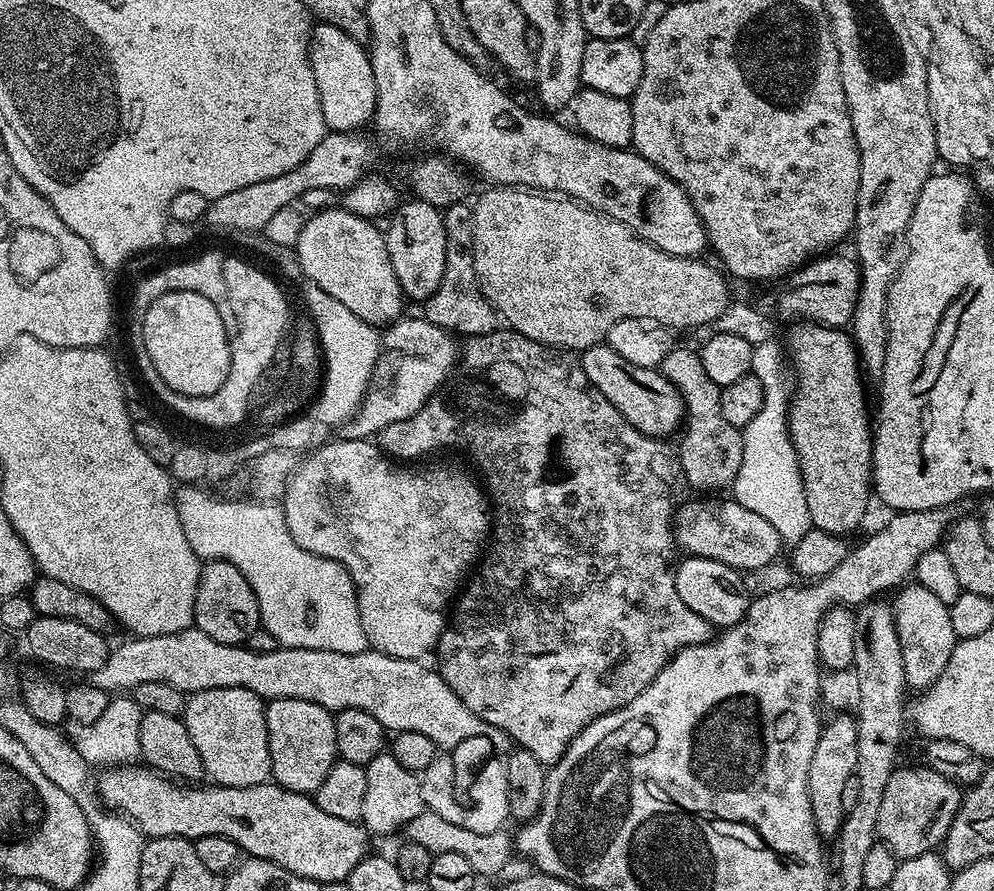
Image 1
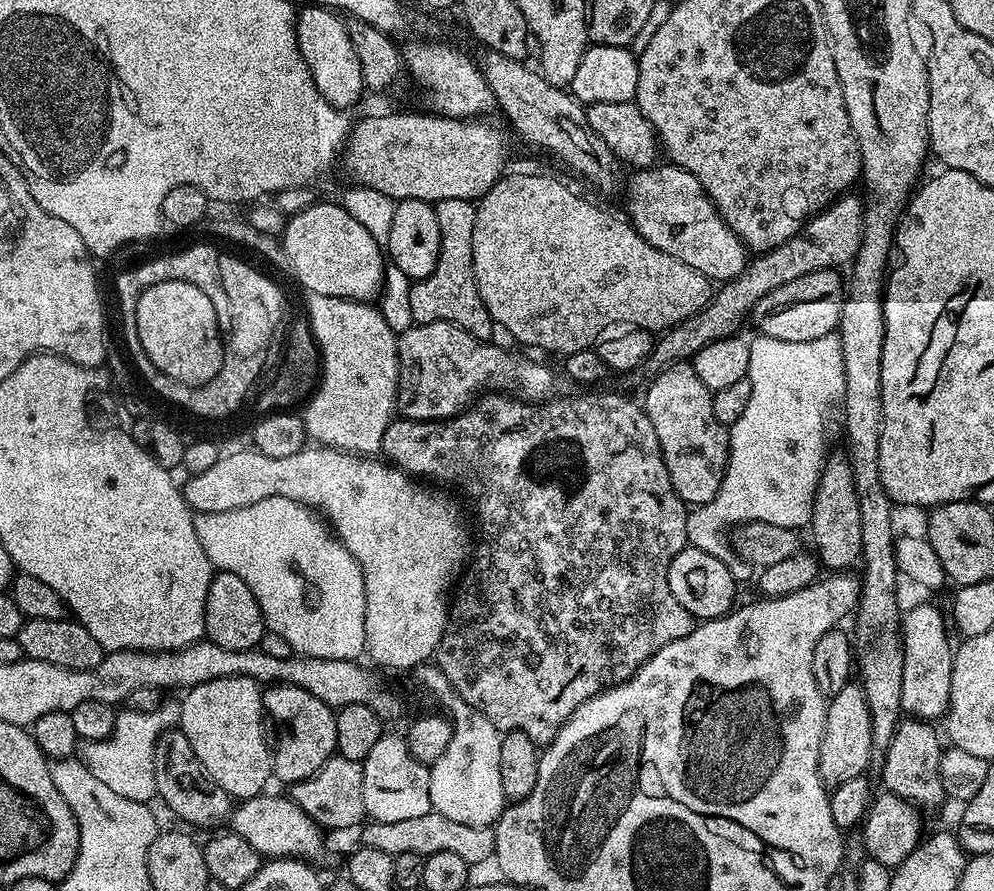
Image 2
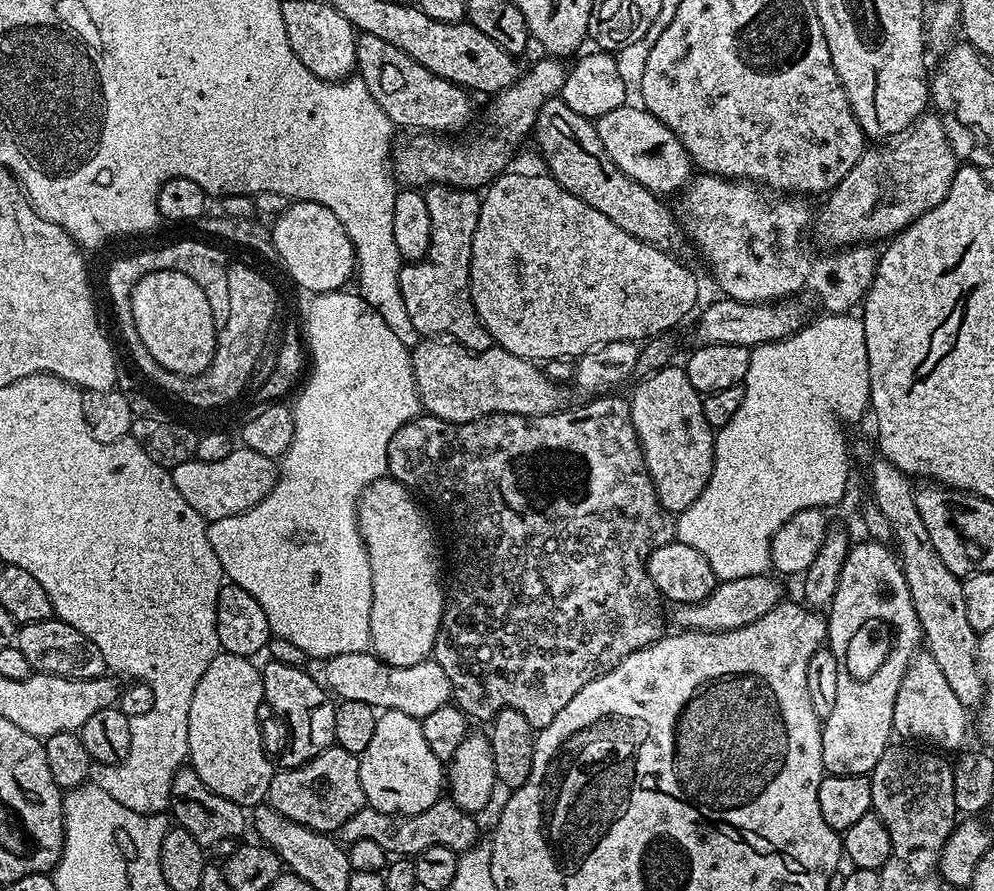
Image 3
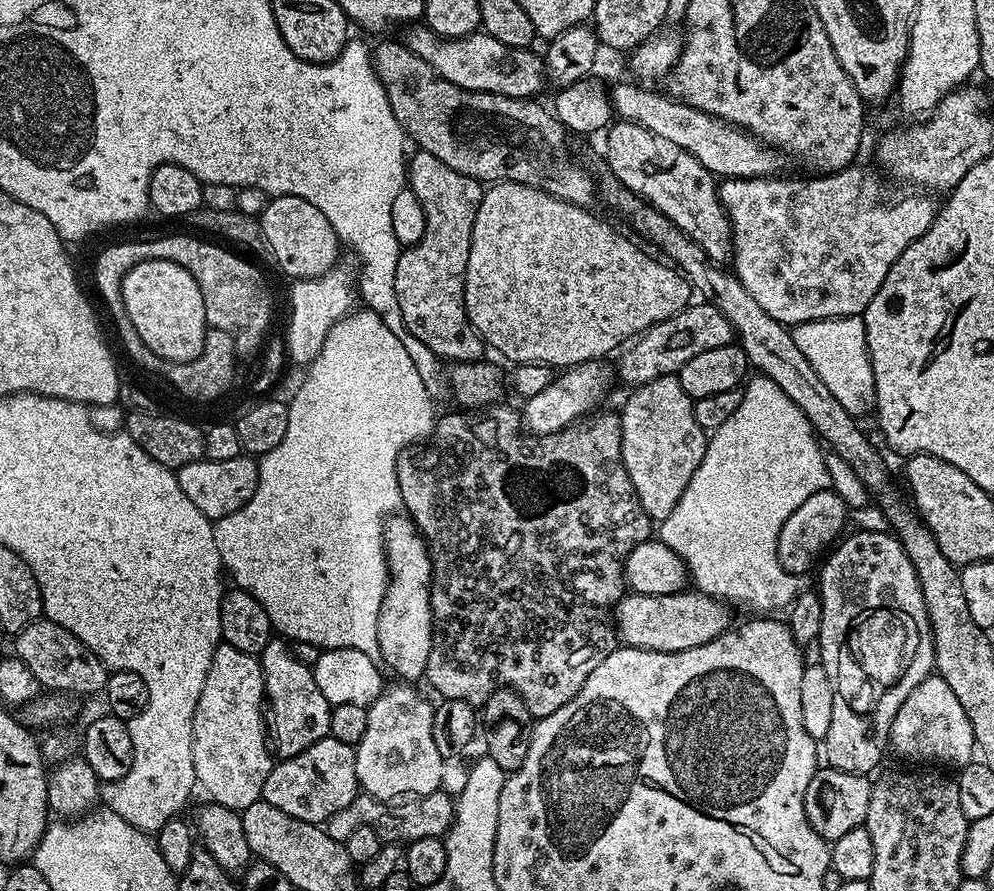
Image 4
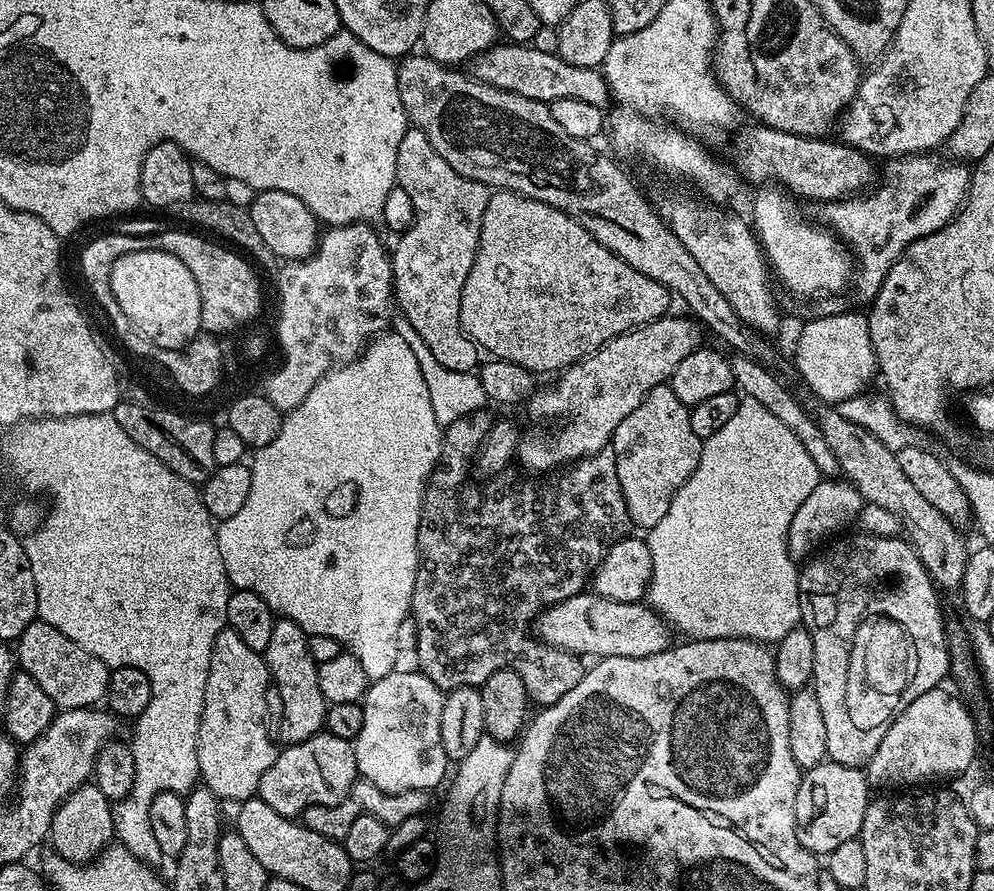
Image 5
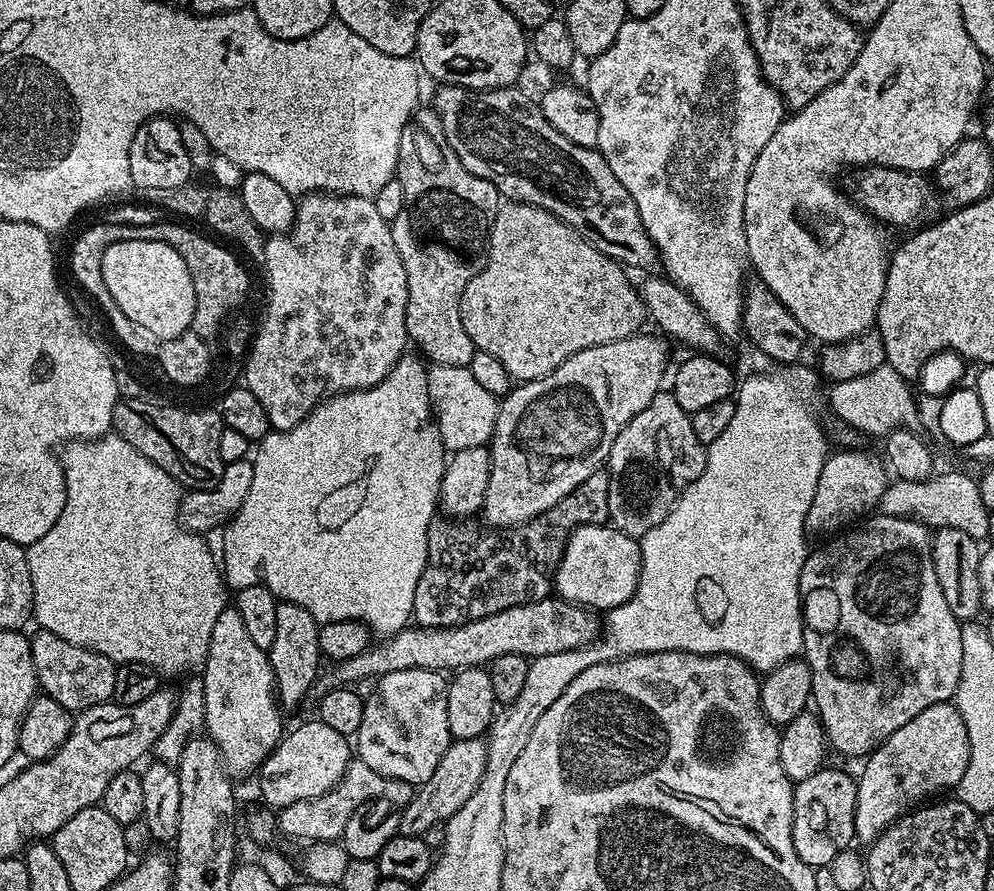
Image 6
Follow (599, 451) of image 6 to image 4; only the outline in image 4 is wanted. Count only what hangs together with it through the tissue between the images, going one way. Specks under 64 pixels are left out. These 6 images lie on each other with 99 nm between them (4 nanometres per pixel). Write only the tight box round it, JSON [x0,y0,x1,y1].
[618,303,734,386]

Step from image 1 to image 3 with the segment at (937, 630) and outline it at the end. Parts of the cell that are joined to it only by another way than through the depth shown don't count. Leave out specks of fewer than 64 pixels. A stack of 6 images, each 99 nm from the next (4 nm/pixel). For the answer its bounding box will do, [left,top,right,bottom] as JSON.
[893,650,970,750]

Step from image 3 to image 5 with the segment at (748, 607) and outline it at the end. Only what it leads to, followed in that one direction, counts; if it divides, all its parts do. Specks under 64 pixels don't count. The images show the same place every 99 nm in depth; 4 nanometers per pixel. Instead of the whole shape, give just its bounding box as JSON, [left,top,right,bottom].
[534,590,673,658]

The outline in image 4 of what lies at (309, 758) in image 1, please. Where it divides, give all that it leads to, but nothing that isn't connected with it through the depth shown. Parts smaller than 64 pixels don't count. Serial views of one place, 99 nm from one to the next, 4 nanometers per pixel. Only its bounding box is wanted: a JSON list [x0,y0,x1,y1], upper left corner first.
[258,638,333,760]

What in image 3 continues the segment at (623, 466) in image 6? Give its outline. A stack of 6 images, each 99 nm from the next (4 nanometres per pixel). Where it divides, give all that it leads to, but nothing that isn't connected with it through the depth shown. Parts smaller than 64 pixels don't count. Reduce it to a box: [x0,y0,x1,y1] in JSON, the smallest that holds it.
[628,366,716,514]

